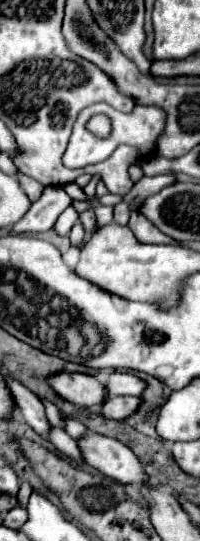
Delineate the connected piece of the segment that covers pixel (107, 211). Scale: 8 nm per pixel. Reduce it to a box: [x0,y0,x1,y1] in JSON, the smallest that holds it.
[95,206,113,226]

